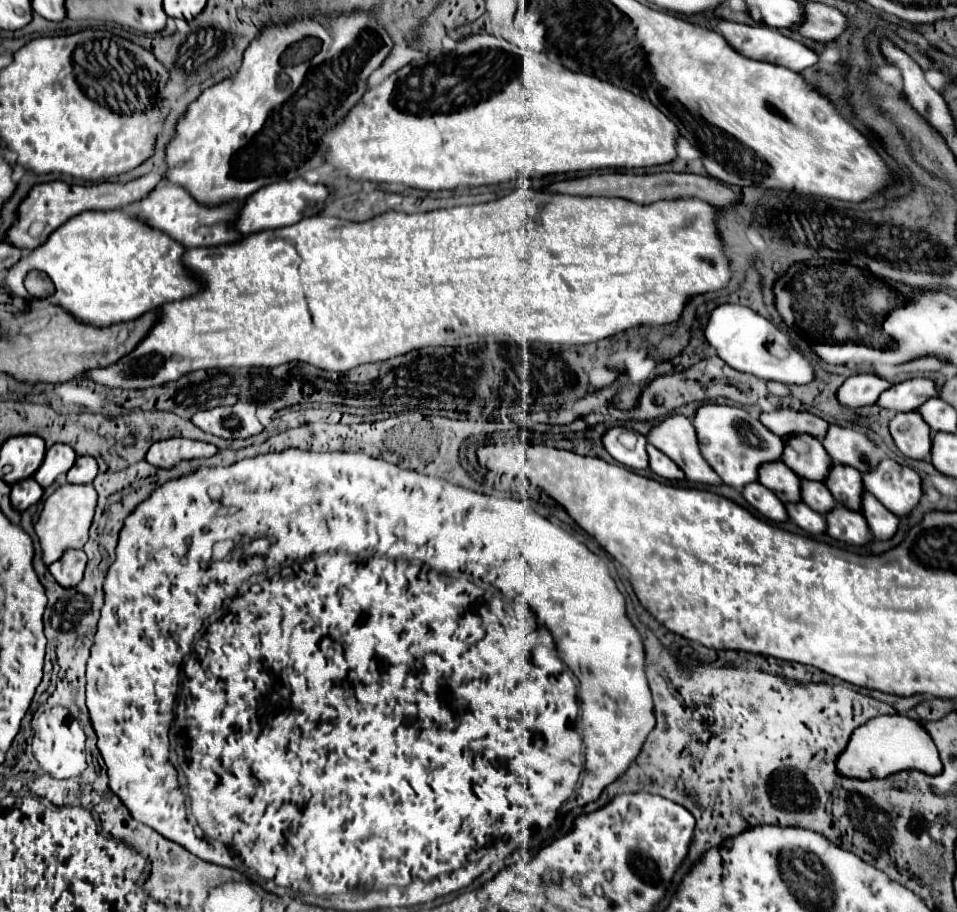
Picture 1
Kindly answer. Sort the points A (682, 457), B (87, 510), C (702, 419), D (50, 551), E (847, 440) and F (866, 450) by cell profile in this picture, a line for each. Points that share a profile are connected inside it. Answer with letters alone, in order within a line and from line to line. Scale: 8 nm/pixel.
A
B D
C
E F

